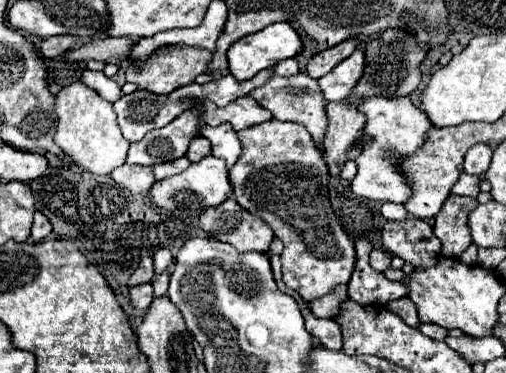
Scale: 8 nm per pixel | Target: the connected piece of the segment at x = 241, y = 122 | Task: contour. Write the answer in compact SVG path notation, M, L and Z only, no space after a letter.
M252 96L236 98L224 108L206 102L206 124L210 126L218 126L220 122L230 122L234 130L244 130L254 124L262 124L266 120L272 120L270 110L258 106L258 102L254 102Z

